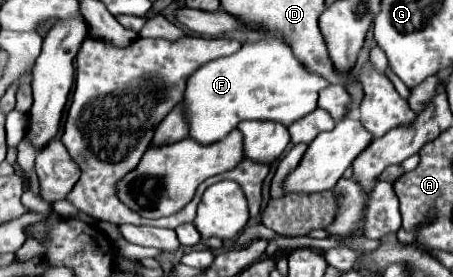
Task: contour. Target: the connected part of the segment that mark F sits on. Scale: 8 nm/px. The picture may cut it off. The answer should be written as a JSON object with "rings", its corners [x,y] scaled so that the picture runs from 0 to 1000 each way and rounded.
{"rings":[[[585,130],[545,144],[523,195],[444,238],[413,289],[404,368],[417,419],[417,498],[444,520],[470,520],[536,433],[611,433],[638,455],[695,397],[700,347],[717,310],[731,303],[713,274],[678,253],[625,137]]]}

